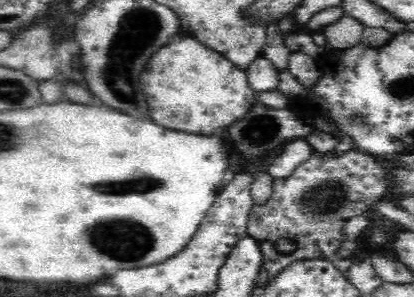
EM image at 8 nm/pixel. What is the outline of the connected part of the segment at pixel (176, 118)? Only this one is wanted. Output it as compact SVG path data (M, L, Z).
M191 35L161 49L141 79L143 93L149 103L149 119L167 129L183 129L187 133L215 133L221 127L241 119L255 101L255 90L249 85L245 69L223 61L223 56L203 49Z

